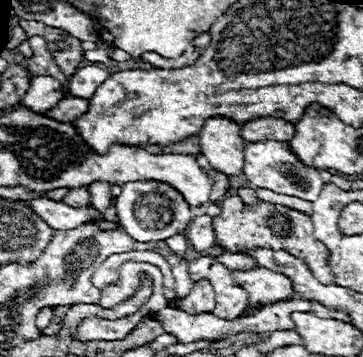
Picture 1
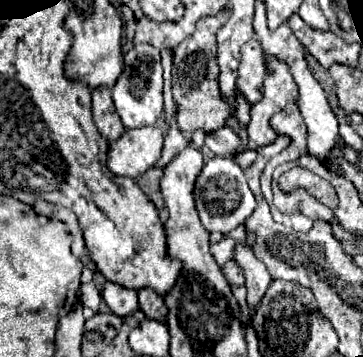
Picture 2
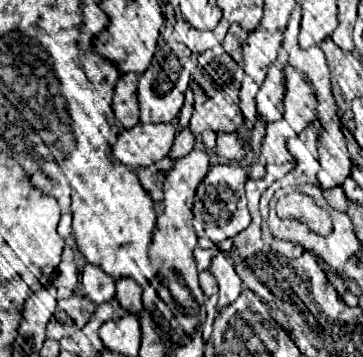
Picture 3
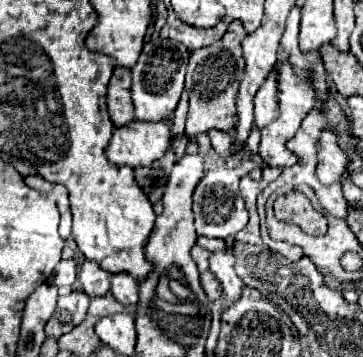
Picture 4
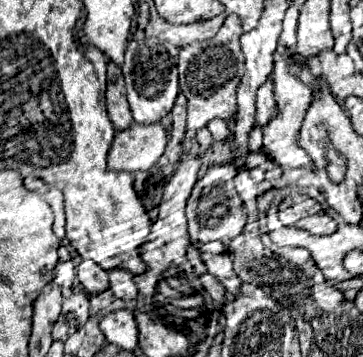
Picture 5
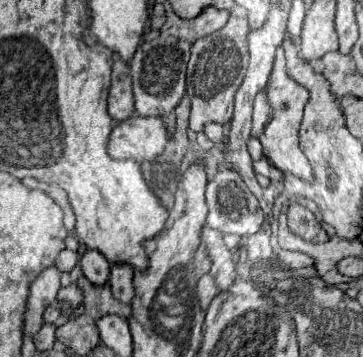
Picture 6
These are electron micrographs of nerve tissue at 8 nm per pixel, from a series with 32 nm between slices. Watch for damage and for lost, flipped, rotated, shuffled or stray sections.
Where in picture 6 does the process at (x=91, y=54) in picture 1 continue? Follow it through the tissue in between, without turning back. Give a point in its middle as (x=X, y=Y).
(x=67, y=262)

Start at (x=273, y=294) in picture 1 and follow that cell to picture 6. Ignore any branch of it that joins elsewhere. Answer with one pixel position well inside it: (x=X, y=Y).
(x=262, y=113)

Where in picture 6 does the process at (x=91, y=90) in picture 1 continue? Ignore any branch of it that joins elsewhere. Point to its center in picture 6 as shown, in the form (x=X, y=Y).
(x=94, y=265)

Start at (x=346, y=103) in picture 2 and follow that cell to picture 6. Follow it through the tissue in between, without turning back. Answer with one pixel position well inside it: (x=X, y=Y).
(x=362, y=121)

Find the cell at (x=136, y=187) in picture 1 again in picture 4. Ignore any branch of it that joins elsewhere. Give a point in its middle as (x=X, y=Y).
(x=219, y=209)

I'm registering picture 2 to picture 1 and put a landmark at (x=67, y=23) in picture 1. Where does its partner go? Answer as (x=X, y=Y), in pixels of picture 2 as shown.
(x=73, y=338)

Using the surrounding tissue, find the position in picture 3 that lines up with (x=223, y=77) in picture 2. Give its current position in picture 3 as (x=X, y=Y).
(x=245, y=87)

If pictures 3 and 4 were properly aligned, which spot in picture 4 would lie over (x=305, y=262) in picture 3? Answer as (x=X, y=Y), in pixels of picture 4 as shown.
(x=304, y=262)

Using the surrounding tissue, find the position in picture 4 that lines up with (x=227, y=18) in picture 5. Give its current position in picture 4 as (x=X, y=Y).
(x=231, y=21)

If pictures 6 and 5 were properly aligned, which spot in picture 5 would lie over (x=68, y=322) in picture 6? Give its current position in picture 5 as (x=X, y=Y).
(x=74, y=334)

